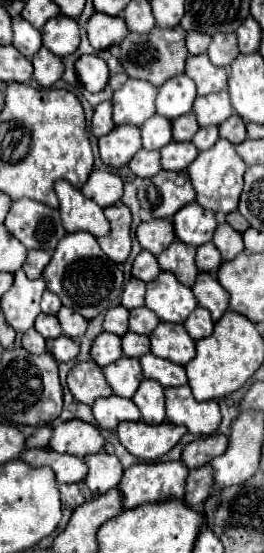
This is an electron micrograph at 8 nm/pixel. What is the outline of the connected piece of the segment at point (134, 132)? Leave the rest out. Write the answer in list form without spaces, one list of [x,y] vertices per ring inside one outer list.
[[[136,125],[114,127],[108,135],[98,139],[98,147],[100,147],[102,163],[106,163],[108,167],[114,167],[114,169],[120,169],[120,167],[128,165],[128,161],[142,147],[140,129]]]

